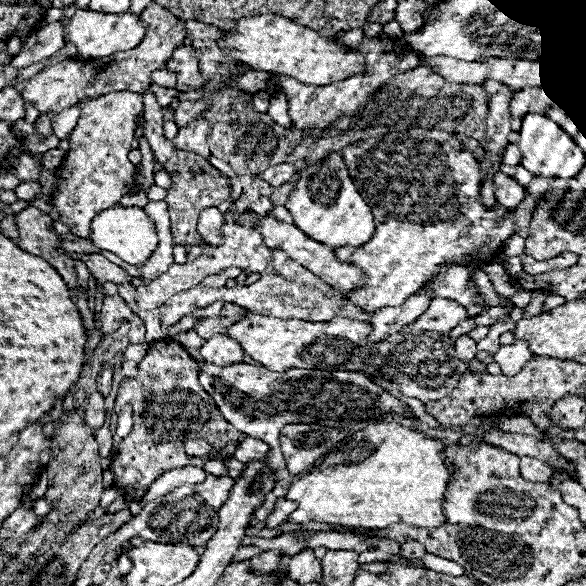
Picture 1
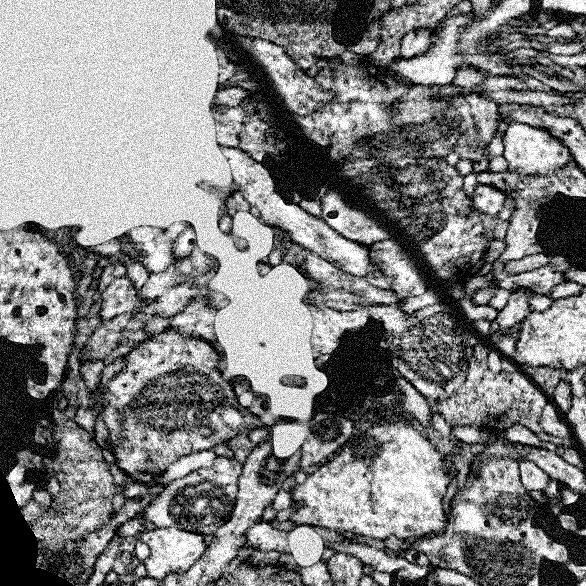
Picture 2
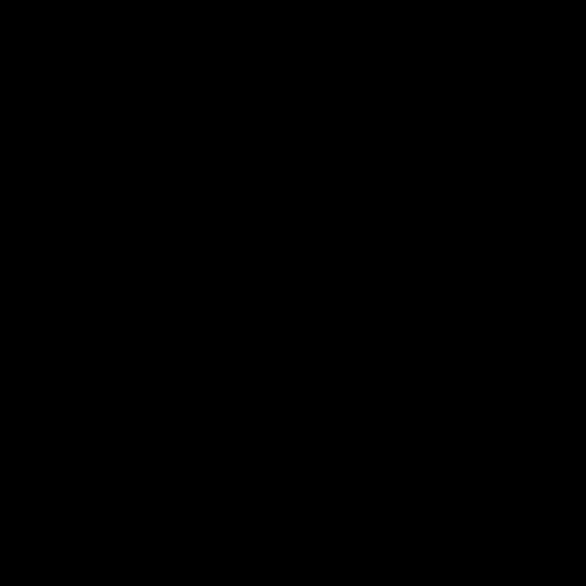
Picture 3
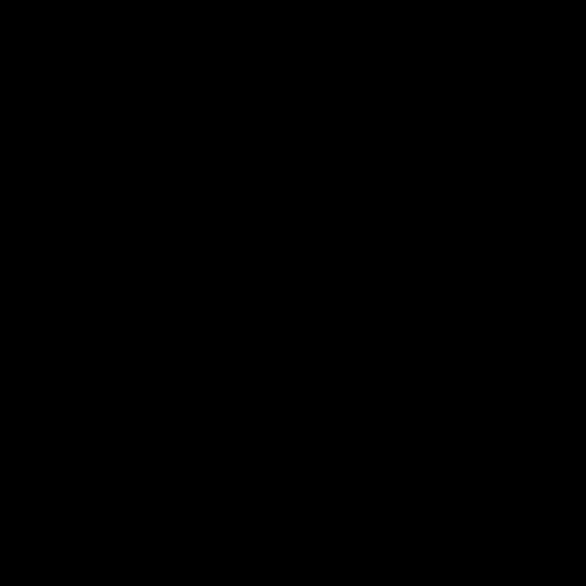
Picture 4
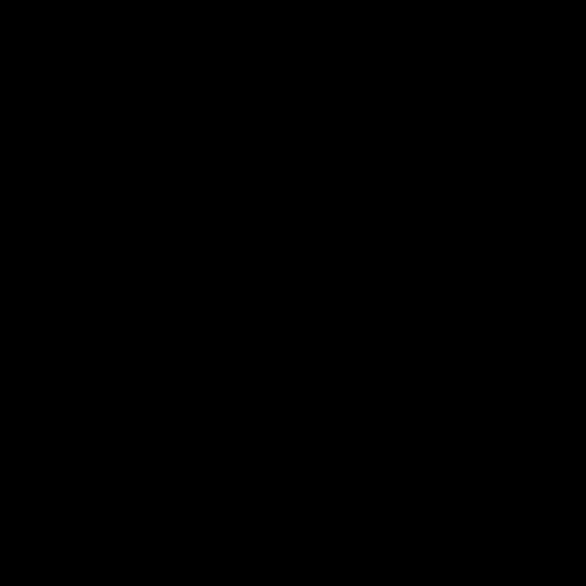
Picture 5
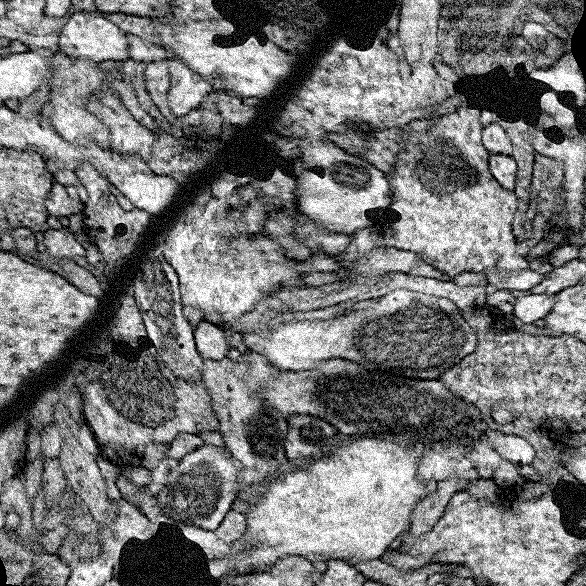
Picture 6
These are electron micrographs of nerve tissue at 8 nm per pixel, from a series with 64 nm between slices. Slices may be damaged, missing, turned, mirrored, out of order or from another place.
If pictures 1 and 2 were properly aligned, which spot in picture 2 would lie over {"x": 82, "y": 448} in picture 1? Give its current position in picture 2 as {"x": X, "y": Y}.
{"x": 81, "y": 440}

